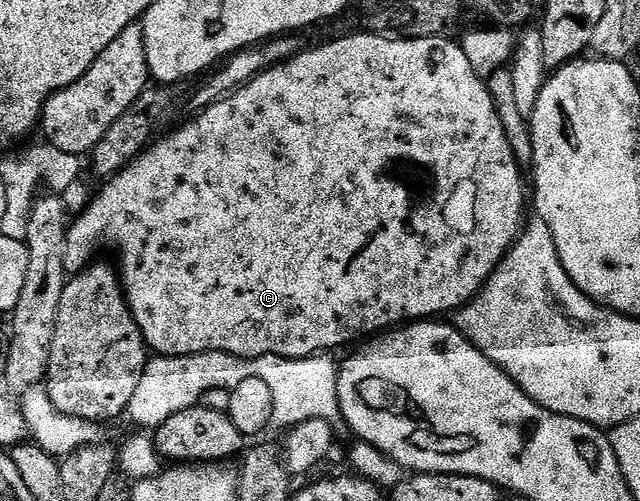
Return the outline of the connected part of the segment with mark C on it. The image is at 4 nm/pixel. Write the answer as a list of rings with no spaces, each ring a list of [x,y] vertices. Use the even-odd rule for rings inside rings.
[[[360,31],[360,32],[361,32],[361,33],[353,33],[353,34],[351,34],[351,35],[350,35],[350,37],[341,37],[341,38],[339,38],[339,39],[338,39],[338,41],[329,41],[329,42],[327,42],[327,43],[326,43],[326,45],[321,45],[321,46],[319,46],[319,47],[318,47],[318,49],[313,49],[313,47],[309,47],[309,48],[306,48],[306,50],[305,50],[305,52],[304,52],[304,53],[300,53],[300,54],[299,54],[299,55],[295,55],[295,56],[294,56],[294,57],[293,57],[293,58],[292,58],[292,59],[290,59],[290,61],[284,61],[284,63],[282,63],[282,64],[281,64],[281,65],[276,65],[276,66],[275,66],[275,67],[271,67],[271,68],[270,68],[270,69],[268,69],[268,70],[267,70],[267,71],[263,71],[263,72],[262,72],[262,73],[260,73],[260,74],[259,74],[259,75],[258,75],[258,77],[255,77],[255,78],[253,78],[253,79],[251,79],[251,81],[250,81],[250,82],[249,82],[249,83],[247,83],[247,84],[246,84],[246,85],[244,85],[244,86],[243,86],[243,87],[242,87],[242,89],[237,89],[237,90],[236,90],[236,91],[234,91],[234,92],[233,92],[233,93],[232,93],[232,94],[231,94],[231,95],[230,95],[230,96],[229,96],[229,97],[225,97],[225,98],[224,98],[224,99],[222,99],[222,100],[221,100],[221,101],[217,101],[217,102],[216,102],[216,103],[215,103],[215,104],[213,104],[213,105],[209,105],[209,106],[207,106],[207,107],[206,107],[206,109],[202,109],[202,110],[201,110],[201,112],[200,112],[200,113],[198,113],[198,114],[196,114],[196,116],[194,116],[194,117],[193,117],[193,118],[192,118],[192,119],[189,119],[189,122],[187,122],[187,123],[186,123],[186,125],[181,125],[181,126],[179,126],[179,127],[178,127],[178,129],[177,129],[177,130],[175,130],[175,131],[174,131],[174,133],[169,133],[169,134],[167,134],[167,135],[166,135],[166,137],[165,137],[165,138],[163,138],[163,139],[162,139],[162,141],[158,141],[158,139],[157,139],[157,140],[154,140],[154,141],[153,141],[153,142],[152,142],[152,144],[150,144],[150,145],[149,145],[149,146],[148,146],[148,148],[146,148],[146,149],[145,149],[145,150],[144,150],[144,151],[142,151],[142,152],[141,152],[141,153],[140,153],[140,154],[138,154],[138,156],[137,156],[137,157],[134,157],[134,158],[133,158],[133,161],[132,161],[132,162],[130,162],[130,164],[129,164],[129,165],[128,165],[128,166],[126,166],[126,168],[125,168],[125,169],[121,169],[121,170],[119,170],[119,172],[118,172],[118,173],[116,173],[116,174],[114,174],[114,175],[113,175],[113,176],[112,176],[112,177],[110,177],[110,178],[108,178],[108,180],[106,180],[106,181],[105,181],[105,182],[104,182],[104,184],[102,184],[102,185],[105,185],[105,186],[103,186],[103,187],[102,187],[102,189],[101,189],[101,190],[99,190],[99,191],[98,191],[98,193],[97,193],[97,190],[96,190],[96,192],[94,192],[94,193],[93,193],[93,194],[92,194],[92,197],[91,197],[91,200],[90,200],[90,202],[89,202],[89,205],[88,205],[88,206],[86,206],[86,208],[85,208],[85,209],[84,209],[84,210],[82,210],[82,212],[81,212],[81,213],[78,213],[78,214],[76,214],[76,216],[74,216],[74,217],[73,217],[73,218],[72,218],[72,221],[71,221],[71,224],[70,224],[70,226],[69,226],[69,230],[68,230],[68,231],[67,231],[67,243],[66,243],[66,244],[65,244],[65,272],[66,272],[66,274],[69,274],[69,275],[72,275],[72,274],[75,274],[75,273],[78,273],[78,272],[79,272],[79,271],[80,271],[80,270],[81,270],[81,269],[83,269],[83,268],[85,268],[85,266],[86,266],[86,265],[88,265],[88,264],[90,264],[90,262],[92,262],[92,261],[93,261],[93,260],[94,260],[94,258],[96,258],[96,257],[97,257],[97,256],[98,256],[98,254],[100,254],[100,253],[97,253],[97,252],[99,252],[99,251],[100,251],[100,249],[105,249],[105,248],[109,248],[109,249],[117,249],[117,253],[118,253],[118,255],[119,255],[119,256],[121,256],[121,265],[120,265],[120,264],[119,264],[119,280],[120,280],[120,282],[121,282],[121,288],[122,288],[122,289],[124,289],[124,290],[125,290],[125,302],[126,302],[126,303],[127,303],[127,304],[129,304],[129,310],[130,310],[130,311],[131,311],[131,315],[132,315],[132,316],[133,316],[133,318],[134,318],[134,319],[135,319],[135,323],[136,323],[136,324],[137,324],[137,326],[138,326],[138,327],[139,327],[139,331],[140,331],[140,332],[141,332],[141,334],[142,334],[142,335],[143,335],[143,339],[144,339],[144,340],[145,340],[145,343],[146,343],[146,346],[148,346],[148,348],[149,348],[149,349],[150,349],[150,350],[152,350],[152,352],[153,352],[153,353],[154,353],[154,354],[157,354],[157,355],[164,355],[164,356],[167,356],[167,357],[186,357],[186,356],[187,356],[187,355],[195,355],[195,354],[196,354],[196,353],[210,353],[210,352],[211,352],[211,351],[219,351],[219,352],[220,352],[220,353],[230,353],[230,355],[231,355],[231,356],[233,356],[233,357],[244,357],[244,358],[246,358],[246,359],[252,359],[252,358],[255,358],[255,357],[311,357],[311,356],[314,356],[314,355],[321,355],[321,354],[324,354],[324,353],[325,353],[325,352],[326,352],[326,351],[333,351],[333,350],[329,350],[329,349],[337,349],[337,348],[339,348],[339,347],[340,347],[340,345],[349,345],[349,344],[351,344],[351,343],[352,343],[352,341],[357,341],[357,340],[359,340],[359,339],[360,339],[360,337],[365,337],[365,338],[364,338],[364,339],[369,339],[369,338],[372,338],[372,337],[373,337],[373,336],[374,336],[374,335],[381,335],[381,334],[384,334],[384,333],[385,333],[385,332],[386,332],[386,331],[389,331],[389,330],[392,330],[392,329],[393,329],[393,328],[394,328],[394,327],[400,327],[400,326],[402,326],[402,325],[404,325],[404,324],[406,324],[406,323],[412,323],[412,322],[414,322],[414,321],[424,321],[424,320],[426,320],[426,319],[437,319],[437,318],[440,318],[440,317],[441,317],[441,316],[442,316],[442,315],[445,315],[445,314],[441,314],[441,313],[449,313],[449,312],[450,312],[450,313],[449,313],[449,314],[452,314],[452,313],[453,313],[453,312],[454,312],[454,311],[456,311],[456,310],[458,310],[458,309],[460,309],[460,308],[461,308],[461,306],[462,306],[462,305],[465,305],[465,304],[466,304],[466,303],[467,303],[467,302],[469,302],[469,301],[470,301],[470,299],[471,299],[471,298],[472,298],[472,297],[476,297],[476,296],[477,296],[477,294],[478,294],[478,293],[480,293],[480,292],[481,292],[481,288],[482,288],[482,287],[484,287],[484,285],[485,285],[485,284],[486,284],[486,282],[488,282],[488,281],[489,281],[489,276],[491,276],[491,274],[493,274],[493,273],[494,273],[494,271],[495,271],[495,270],[497,270],[497,264],[498,264],[498,263],[500,263],[500,261],[501,261],[501,260],[502,260],[502,259],[503,259],[503,258],[505,258],[505,255],[506,255],[506,253],[508,253],[508,252],[509,252],[509,248],[511,248],[511,247],[512,247],[512,246],[513,246],[513,243],[514,243],[514,241],[516,241],[516,240],[517,240],[517,238],[518,238],[518,236],[519,236],[519,234],[520,234],[520,232],[521,232],[521,230],[522,230],[522,228],[523,228],[523,220],[522,220],[522,221],[521,221],[521,216],[523,216],[523,215],[524,215],[524,213],[525,213],[525,201],[526,201],[526,205],[527,205],[527,181],[526,181],[526,178],[525,178],[525,181],[524,181],[524,179],[523,179],[523,178],[521,178],[521,173],[523,173],[523,171],[522,171],[522,168],[521,168],[521,167],[520,167],[520,166],[519,166],[519,165],[518,165],[518,164],[517,164],[517,160],[516,160],[516,159],[515,159],[515,157],[514,157],[514,155],[513,155],[513,152],[512,152],[512,151],[511,151],[511,143],[507,143],[507,135],[503,135],[503,123],[502,123],[502,122],[501,122],[501,120],[500,120],[500,119],[499,119],[499,115],[498,115],[498,114],[497,114],[497,108],[496,108],[496,107],[495,107],[495,103],[494,103],[494,102],[493,102],[493,97],[492,97],[492,96],[491,96],[491,95],[490,95],[490,94],[489,94],[489,86],[488,86],[488,84],[487,84],[487,81],[486,81],[486,78],[483,78],[483,77],[481,77],[481,76],[480,76],[480,75],[478,75],[478,73],[477,73],[477,72],[476,72],[476,71],[475,71],[475,67],[471,67],[471,62],[469,62],[469,60],[467,60],[467,55],[463,55],[463,51],[462,51],[462,50],[461,50],[461,46],[460,46],[460,44],[458,44],[458,42],[457,42],[457,41],[456,41],[456,40],[453,40],[453,39],[450,39],[450,38],[448,38],[448,37],[436,37],[436,38],[435,38],[435,39],[387,39],[387,38],[386,38],[386,37],[380,37],[380,36],[379,36],[379,35],[375,35],[375,34],[374,34],[374,33],[370,33],[370,32],[368,32],[368,31]]]

